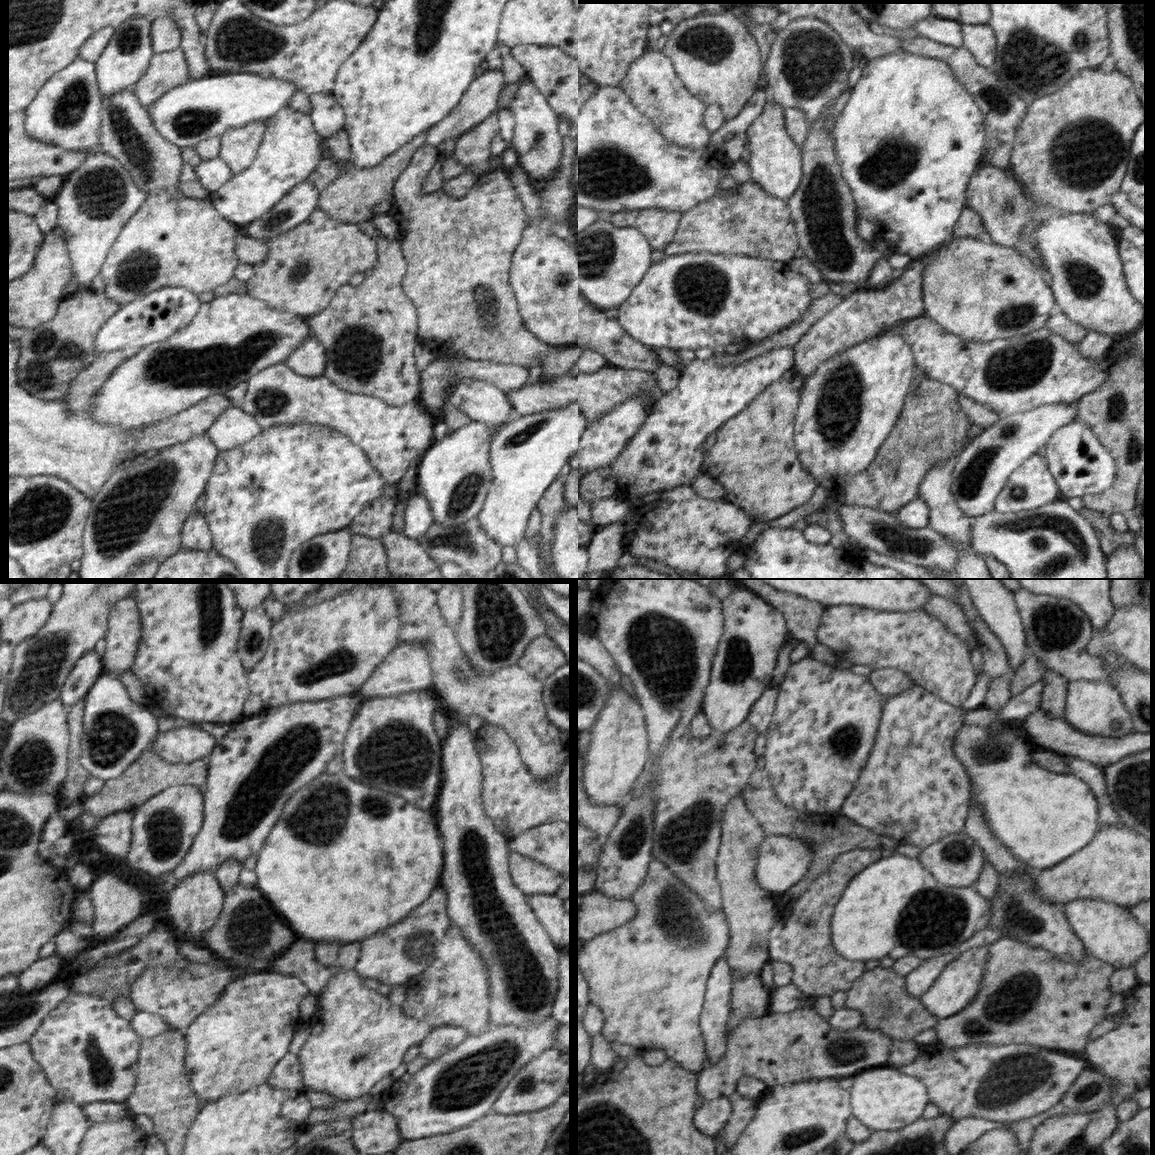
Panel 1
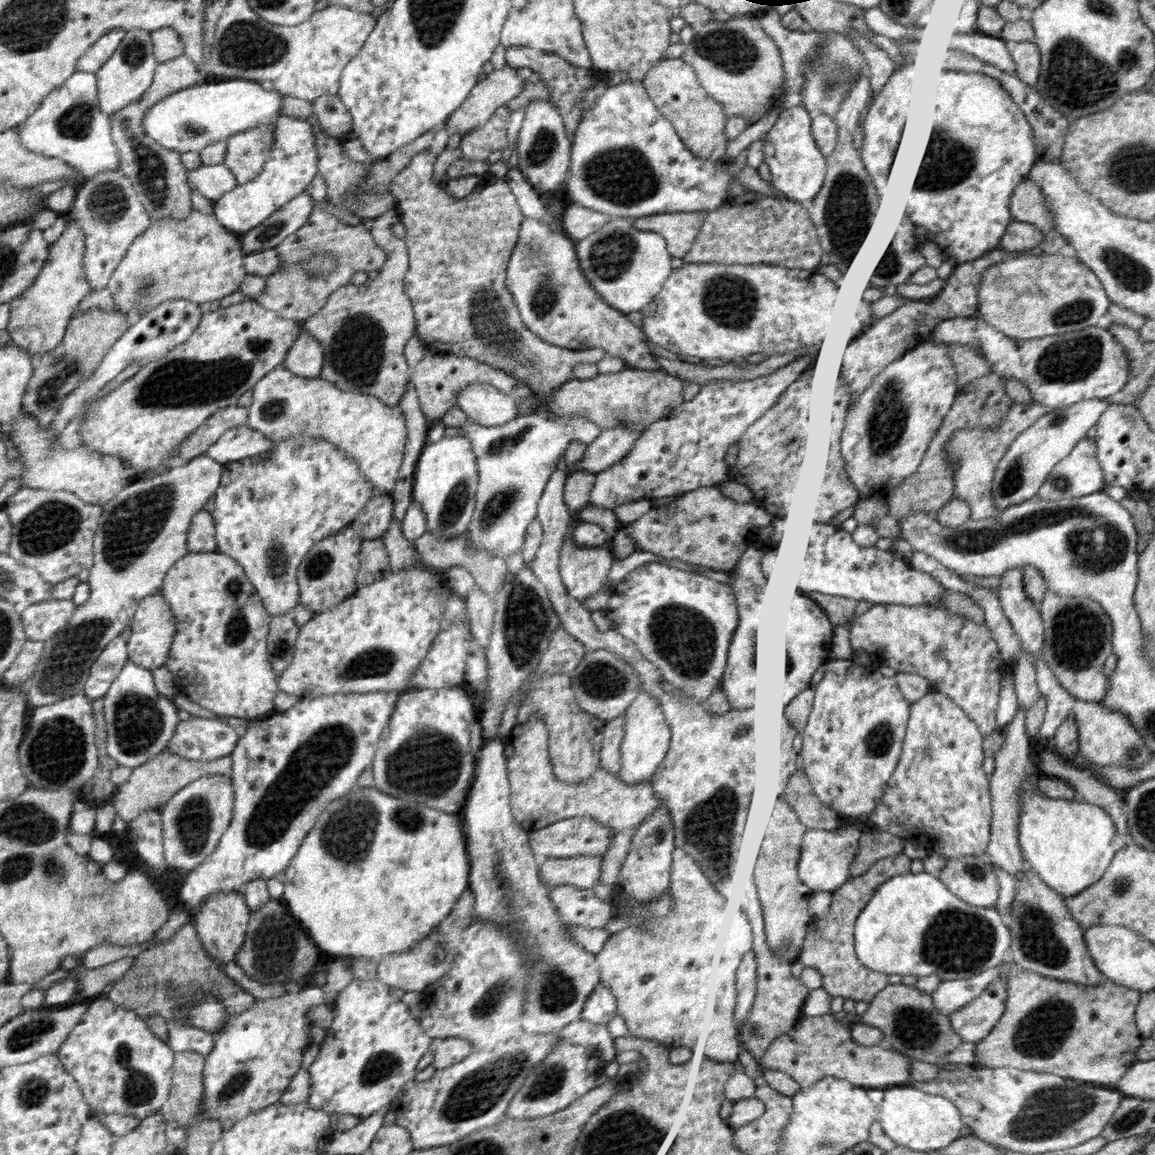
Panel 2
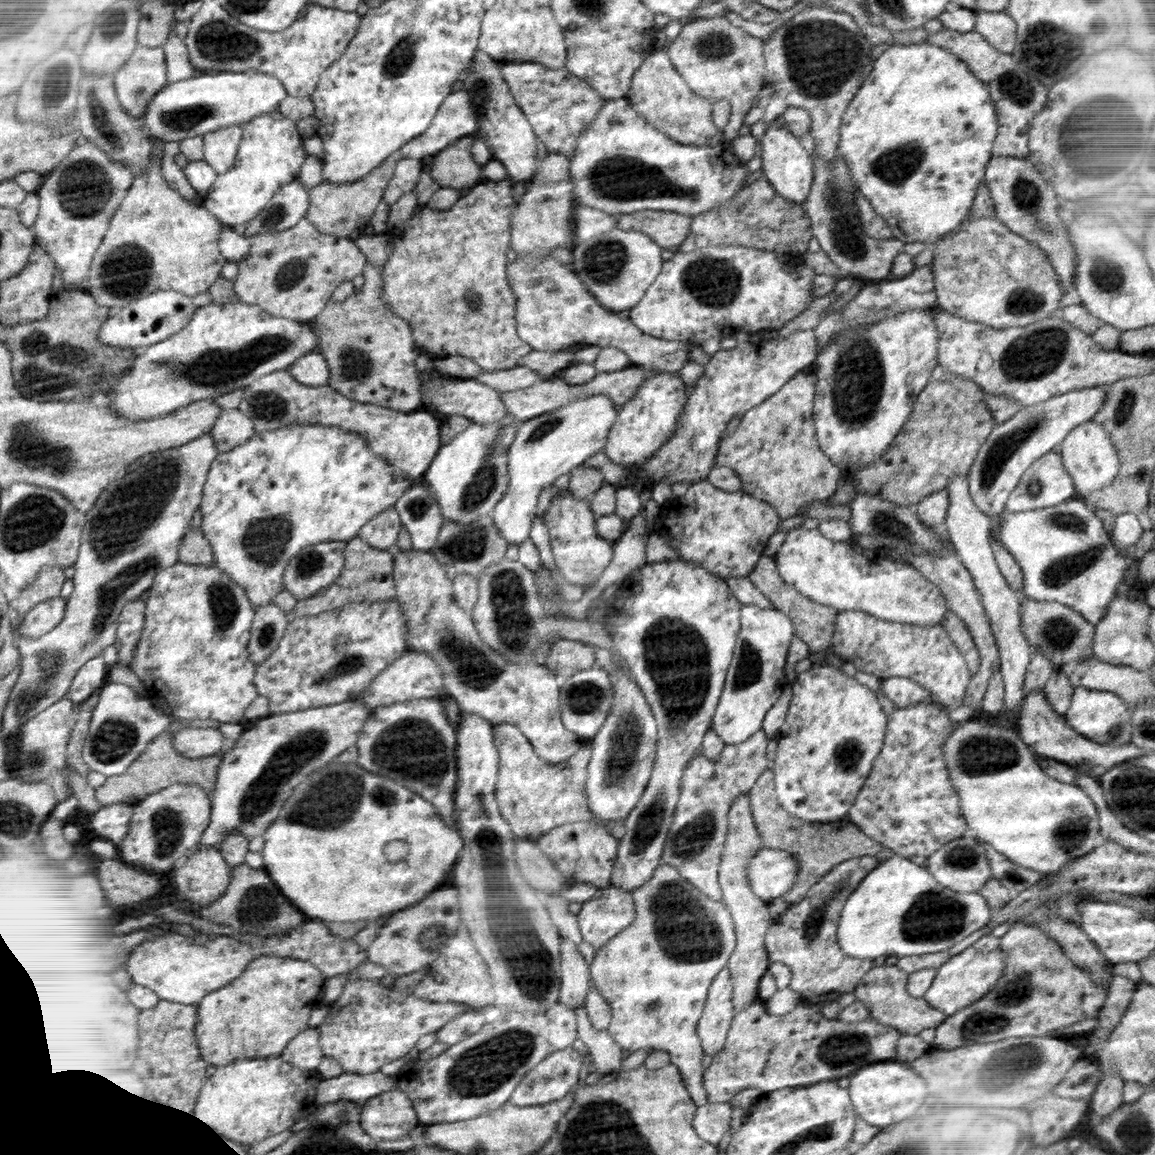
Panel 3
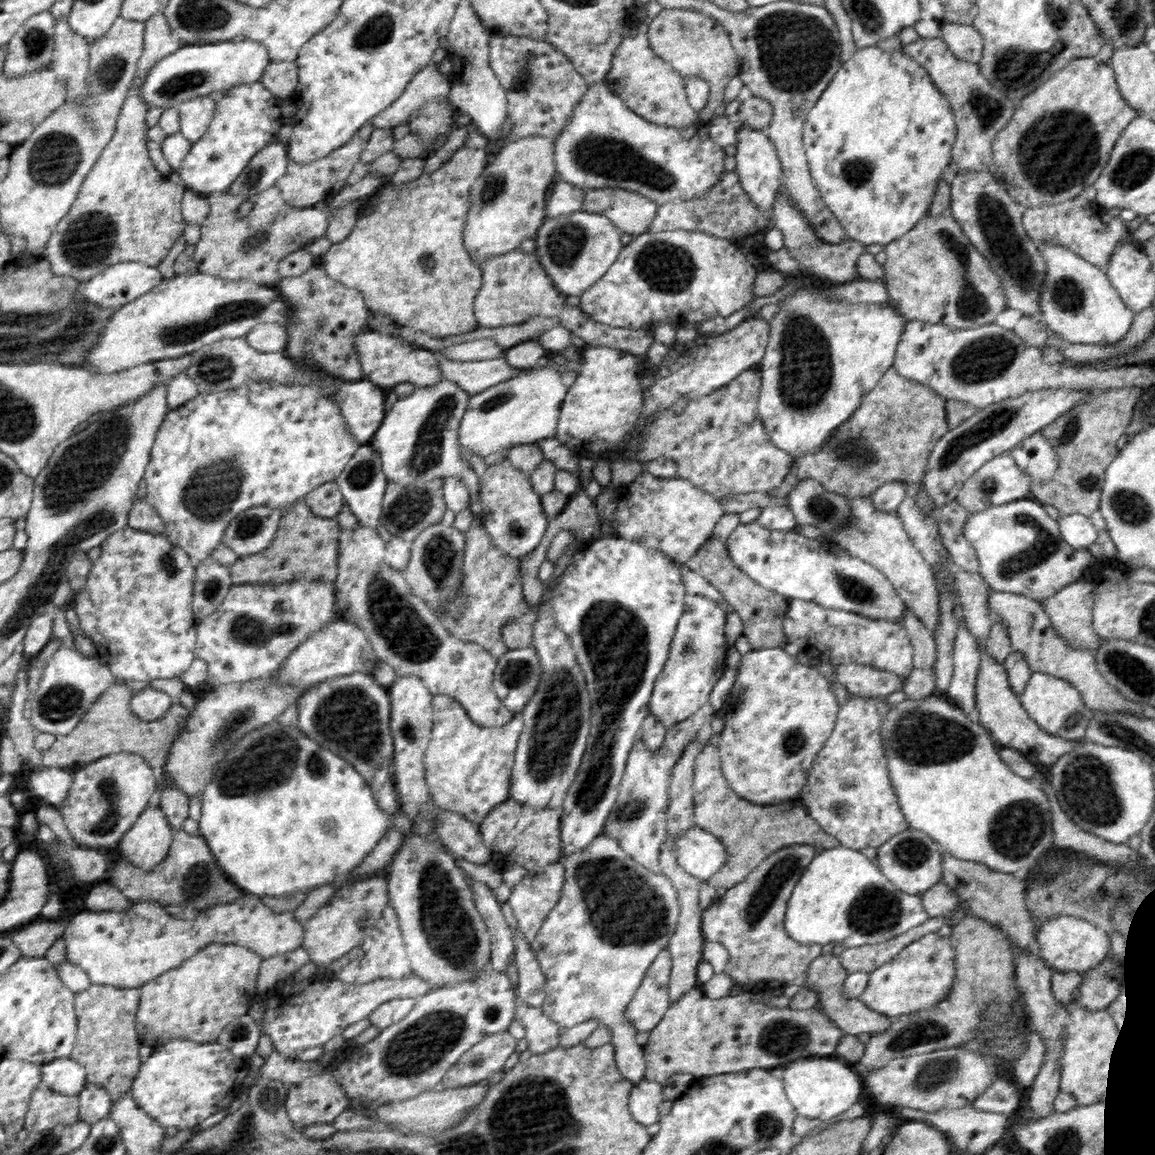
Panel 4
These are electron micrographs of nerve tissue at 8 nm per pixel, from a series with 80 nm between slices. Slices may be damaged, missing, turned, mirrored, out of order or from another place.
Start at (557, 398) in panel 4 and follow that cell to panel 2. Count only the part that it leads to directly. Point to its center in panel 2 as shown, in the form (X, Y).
(514, 462)

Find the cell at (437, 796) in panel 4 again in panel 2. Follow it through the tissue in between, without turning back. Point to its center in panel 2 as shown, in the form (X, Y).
(541, 802)

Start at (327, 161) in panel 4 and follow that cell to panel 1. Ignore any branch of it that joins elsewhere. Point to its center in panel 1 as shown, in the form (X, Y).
(352, 198)

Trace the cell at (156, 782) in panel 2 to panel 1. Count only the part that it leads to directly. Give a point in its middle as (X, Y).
(149, 775)

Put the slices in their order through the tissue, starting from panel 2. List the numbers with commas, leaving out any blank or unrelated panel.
2, 1, 3, 4

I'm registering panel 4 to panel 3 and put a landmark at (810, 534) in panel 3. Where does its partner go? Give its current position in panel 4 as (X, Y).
(751, 524)

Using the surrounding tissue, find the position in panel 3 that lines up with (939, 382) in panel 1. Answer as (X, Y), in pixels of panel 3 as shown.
(955, 373)

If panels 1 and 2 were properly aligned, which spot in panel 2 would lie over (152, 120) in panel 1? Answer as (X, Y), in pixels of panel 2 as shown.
(159, 127)

